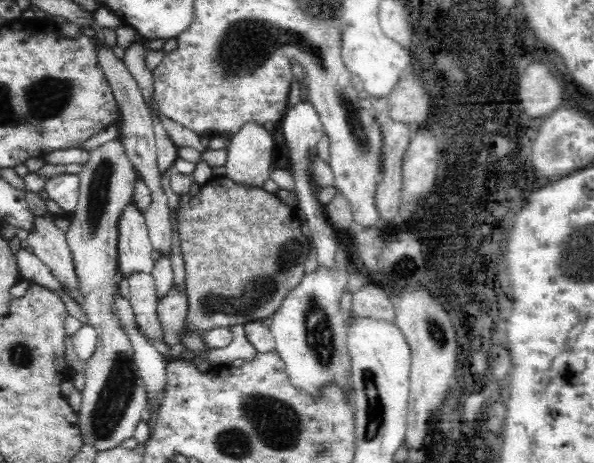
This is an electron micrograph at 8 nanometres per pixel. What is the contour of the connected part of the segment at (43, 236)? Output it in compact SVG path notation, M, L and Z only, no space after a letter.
M50 214L33 216L33 230L29 232L27 244L38 259L49 267L67 296L83 307L79 279L66 241L66 233L54 221Z

